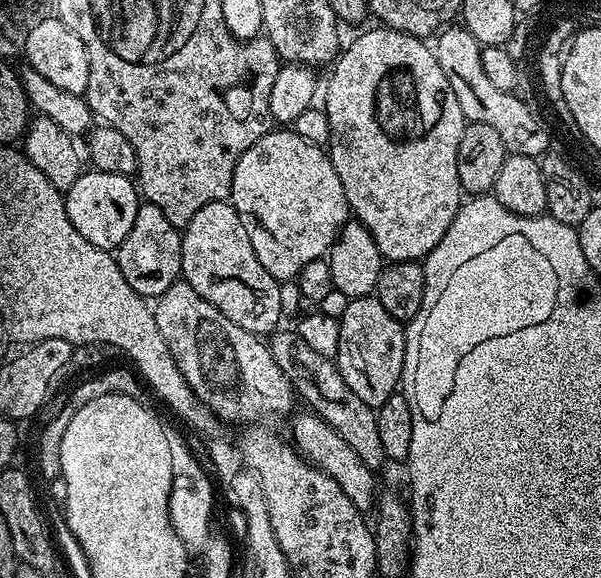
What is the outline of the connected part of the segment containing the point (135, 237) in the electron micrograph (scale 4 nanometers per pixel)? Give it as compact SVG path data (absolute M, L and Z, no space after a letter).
M142 201L138 204L136 221L128 229L128 237L116 248L116 258L124 281L147 297L163 295L171 285L179 282L182 274L182 231L160 213L156 205Z

